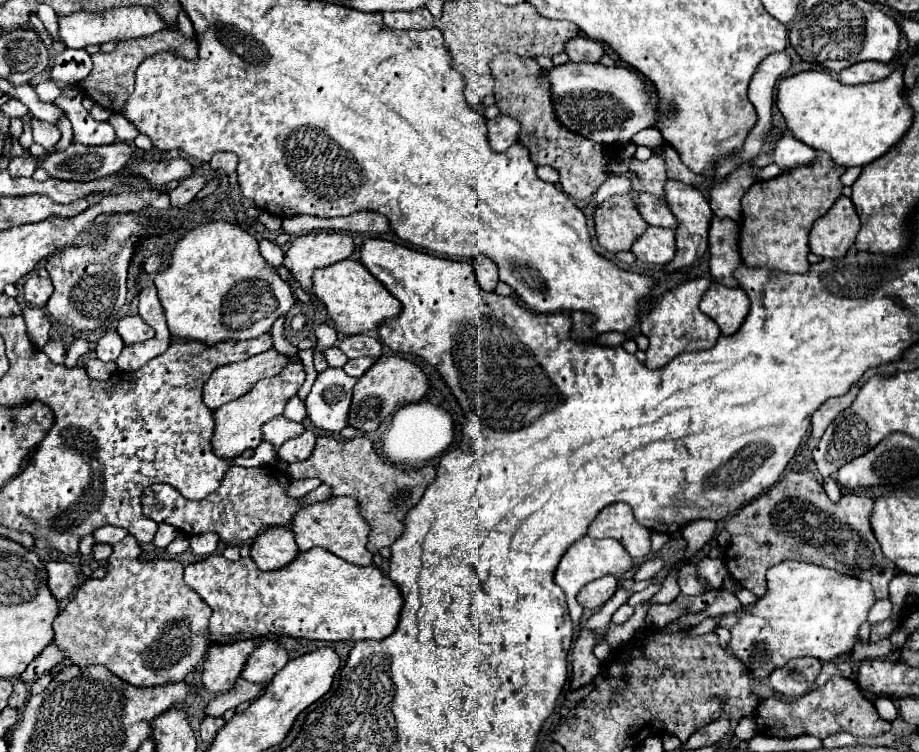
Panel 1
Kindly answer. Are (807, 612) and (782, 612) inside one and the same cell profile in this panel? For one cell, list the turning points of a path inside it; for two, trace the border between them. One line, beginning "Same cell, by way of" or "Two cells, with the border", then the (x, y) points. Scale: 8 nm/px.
Same cell, by way of (795, 615)

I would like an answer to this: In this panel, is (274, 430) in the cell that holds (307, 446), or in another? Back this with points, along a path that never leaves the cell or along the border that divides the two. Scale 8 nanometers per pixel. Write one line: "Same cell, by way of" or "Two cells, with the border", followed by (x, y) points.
Two cells, with the border (279, 453), (280, 446), (284, 444), (284, 442), (287, 442), (288, 440), (295, 438), (296, 436), (301, 436), (307, 430)

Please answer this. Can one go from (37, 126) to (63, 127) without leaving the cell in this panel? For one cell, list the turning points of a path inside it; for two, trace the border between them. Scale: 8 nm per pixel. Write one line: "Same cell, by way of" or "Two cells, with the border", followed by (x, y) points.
Two cells, with the border (54, 148), (61, 138), (61, 134), (60, 132), (58, 132), (58, 129), (56, 128), (55, 124)

